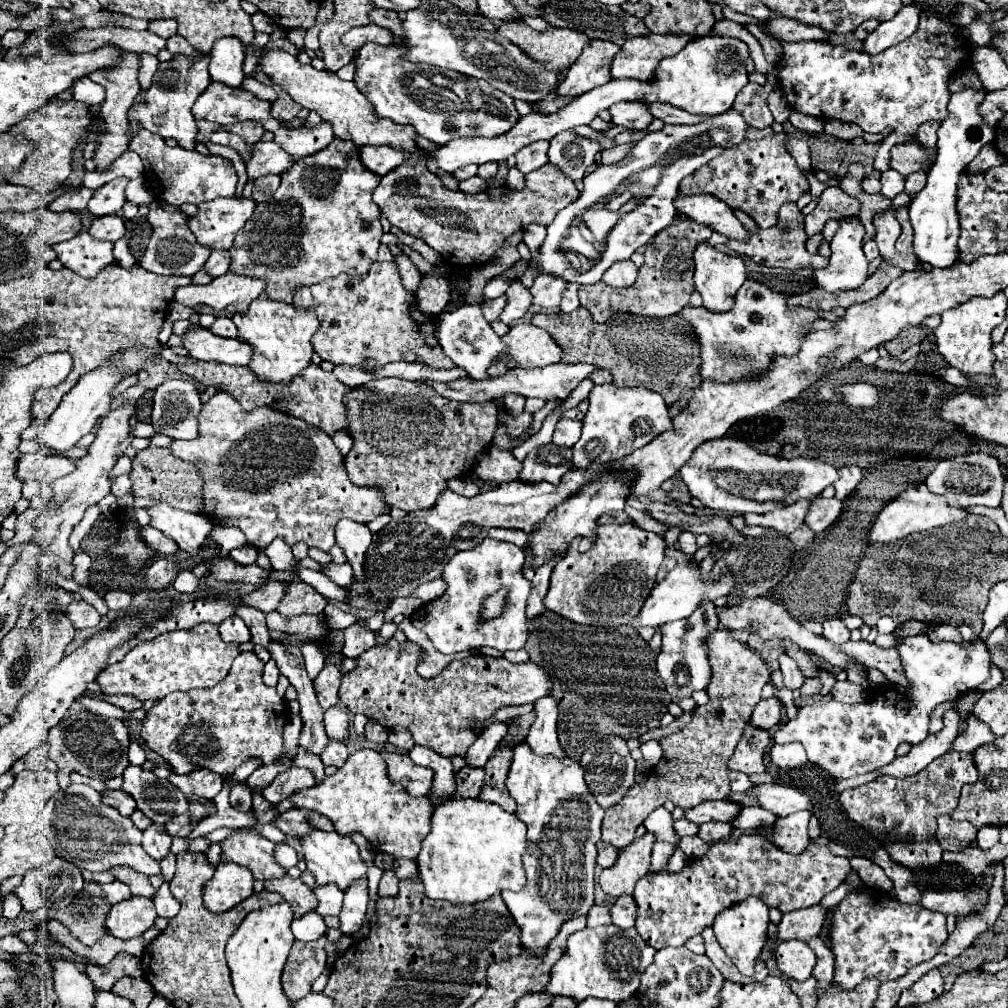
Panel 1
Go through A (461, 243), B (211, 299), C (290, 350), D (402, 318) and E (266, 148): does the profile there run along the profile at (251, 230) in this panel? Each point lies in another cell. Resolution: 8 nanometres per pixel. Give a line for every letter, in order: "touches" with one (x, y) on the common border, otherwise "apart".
A: touches (374, 199)
B: touches (251, 277)
C: touches (277, 299)
D: touches (331, 277)
E: touches (289, 169)

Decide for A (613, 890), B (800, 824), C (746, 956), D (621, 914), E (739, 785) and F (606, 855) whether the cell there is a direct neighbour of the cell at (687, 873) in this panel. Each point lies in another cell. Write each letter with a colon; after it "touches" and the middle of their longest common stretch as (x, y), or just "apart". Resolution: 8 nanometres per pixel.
A: touches (637, 882)
B: touches (787, 851)
C: touches (739, 902)
D: touches (636, 910)
E: apart
F: apart

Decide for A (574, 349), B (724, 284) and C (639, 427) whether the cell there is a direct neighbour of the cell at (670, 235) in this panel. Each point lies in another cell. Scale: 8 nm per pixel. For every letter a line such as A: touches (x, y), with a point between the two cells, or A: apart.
A: touches (591, 316)
B: touches (694, 263)
C: apart

